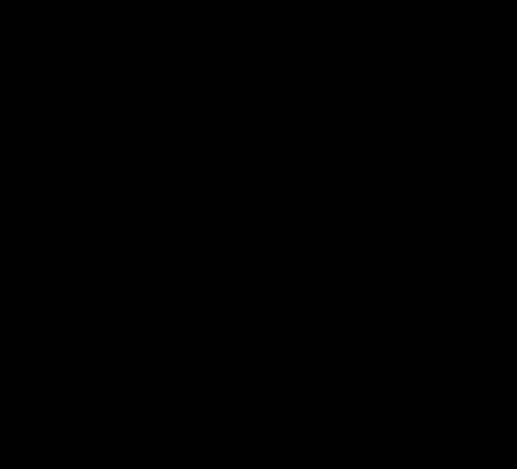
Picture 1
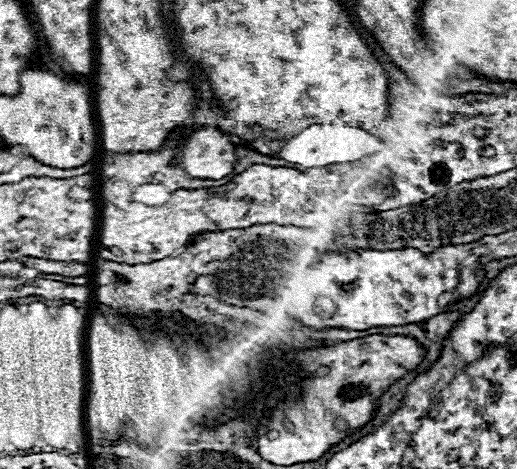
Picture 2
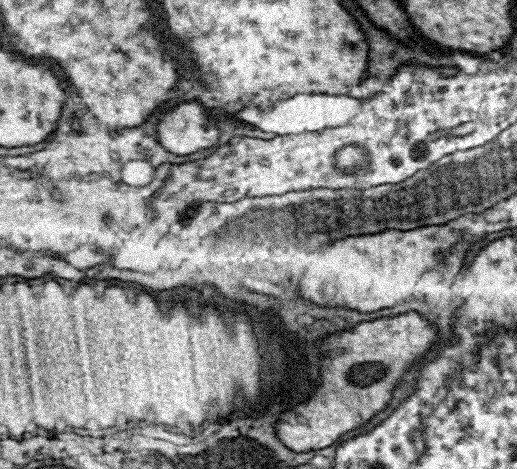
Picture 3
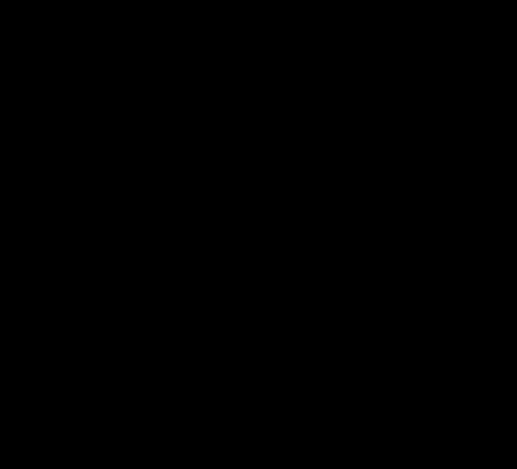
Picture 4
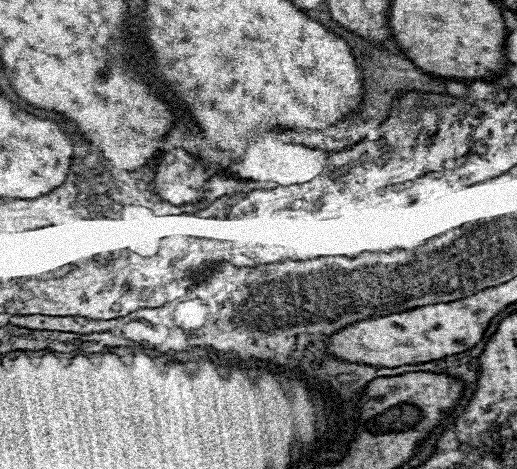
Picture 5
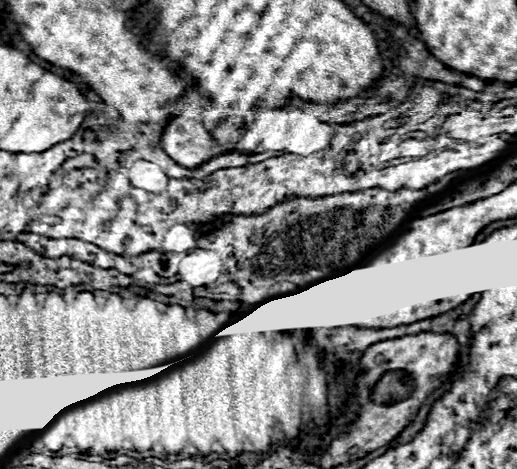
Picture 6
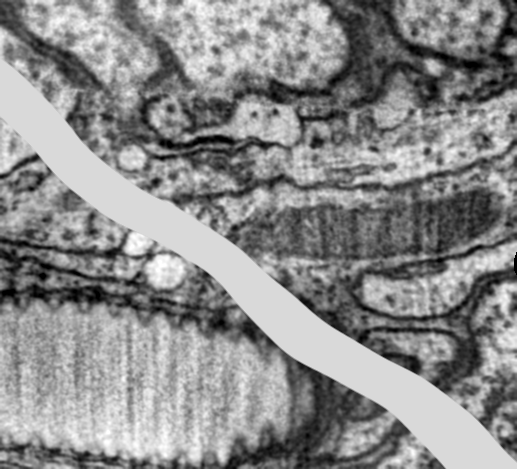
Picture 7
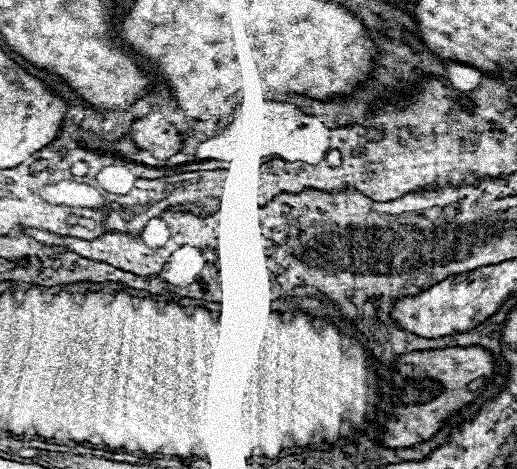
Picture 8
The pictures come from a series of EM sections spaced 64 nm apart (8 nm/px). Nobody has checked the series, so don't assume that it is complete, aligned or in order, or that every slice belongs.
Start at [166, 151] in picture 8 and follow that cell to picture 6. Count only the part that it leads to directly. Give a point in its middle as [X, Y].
[188, 141]

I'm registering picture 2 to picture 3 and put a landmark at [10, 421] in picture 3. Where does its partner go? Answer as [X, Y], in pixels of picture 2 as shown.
[16, 438]

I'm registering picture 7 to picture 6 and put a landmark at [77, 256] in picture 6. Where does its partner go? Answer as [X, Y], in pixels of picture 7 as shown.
[37, 264]

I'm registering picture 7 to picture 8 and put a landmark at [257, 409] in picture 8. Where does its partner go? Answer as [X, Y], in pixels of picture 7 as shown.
[204, 422]

